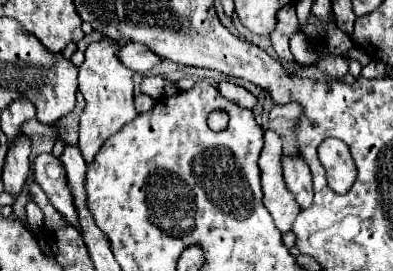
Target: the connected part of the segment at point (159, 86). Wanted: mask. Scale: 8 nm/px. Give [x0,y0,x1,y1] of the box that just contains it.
[142,77,164,99]

